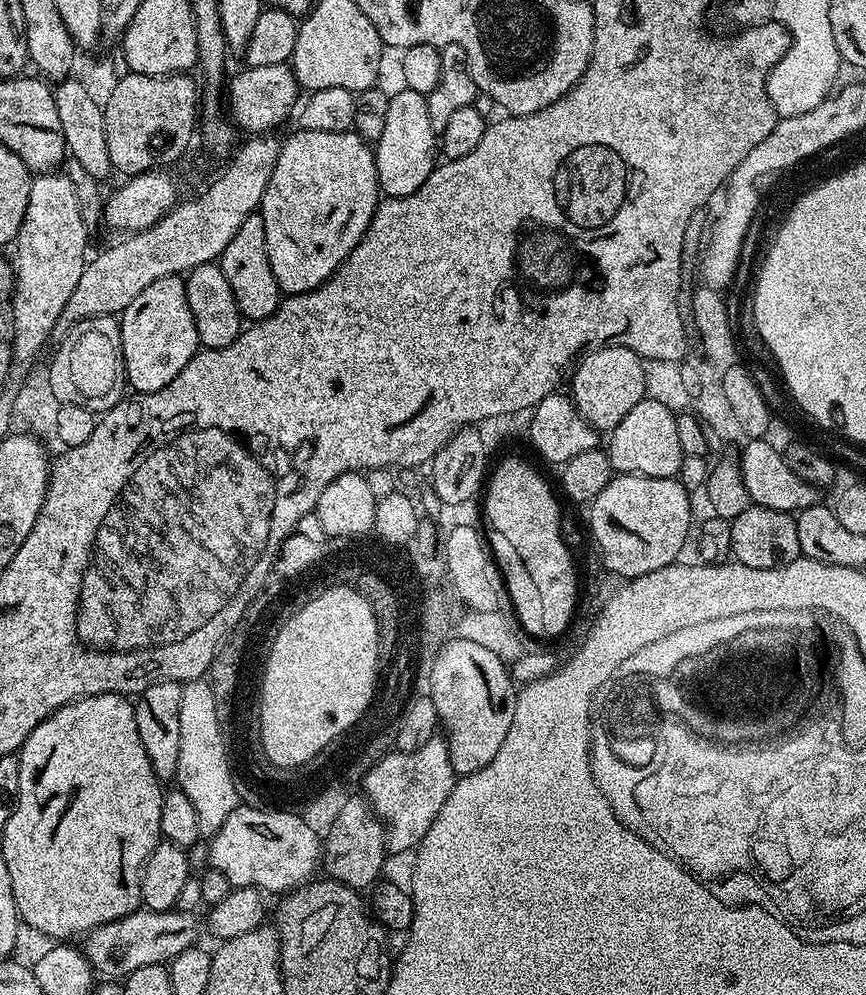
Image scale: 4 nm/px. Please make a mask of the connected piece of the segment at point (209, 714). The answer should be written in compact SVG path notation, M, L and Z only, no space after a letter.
M207 679L189 680L182 690L182 706L178 706L178 770L175 783L179 791L184 792L190 802L194 802L194 810L198 810L198 822L201 833L211 834L220 829L222 822L230 818L234 811L232 783L228 778L227 764L224 761L223 745L220 743L219 733L216 732L216 718L218 706L214 702L214 690Z

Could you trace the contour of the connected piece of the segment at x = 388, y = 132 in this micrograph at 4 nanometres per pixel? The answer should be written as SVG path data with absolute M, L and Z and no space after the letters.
M401 87L399 91L389 95L386 126L374 141L376 179L385 197L414 194L414 190L418 190L418 186L430 178L438 163L438 134L430 126L427 95L406 87Z

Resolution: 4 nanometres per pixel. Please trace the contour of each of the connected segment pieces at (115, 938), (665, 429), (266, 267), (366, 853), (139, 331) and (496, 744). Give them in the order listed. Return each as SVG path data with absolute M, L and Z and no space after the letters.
M137 910L114 922L106 922L83 937L82 951L88 957L88 963L104 978L123 978L138 970L138 966L167 965L168 961L182 954L182 950L193 947L200 932L195 918L188 912L180 911Z
M642 399L607 437L606 451L612 463L613 473L654 478L679 477L684 461L684 451L678 442L677 413L662 402Z
M259 211L250 214L242 226L238 226L238 234L230 238L230 246L218 261L222 274L226 274L226 282L230 282L230 290L234 290L234 298L238 302L238 310L245 321L255 322L270 318L274 310L278 310L282 293L274 278L274 270L270 270L270 258L266 250L266 226L262 222Z
M358 796L348 803L324 837L322 850L322 866L331 879L357 890L365 890L377 883L385 867L387 840L384 826L367 799Z
M167 276L158 278L158 282L150 282L150 286L146 286L146 290L142 290L130 306L126 306L118 321L121 353L124 355L124 379L127 387L136 394L162 390L162 386L170 383L201 347L198 330L194 326L194 314L190 314L190 302L186 302L186 286L180 276Z
M458 646L444 649L432 679L431 698L436 718L439 727L448 731L448 757L457 777L469 776L490 766L494 754L498 754L502 742L506 742L506 734L510 734L518 695L509 665L502 657L493 650L468 651Z

